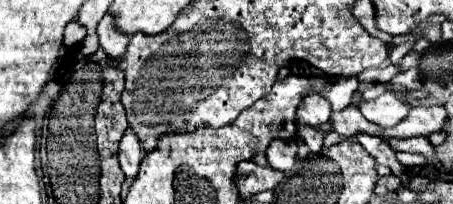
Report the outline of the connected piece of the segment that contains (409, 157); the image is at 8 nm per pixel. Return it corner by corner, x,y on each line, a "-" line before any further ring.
396,152
397,159
407,168
421,167
427,164
426,159
420,154

